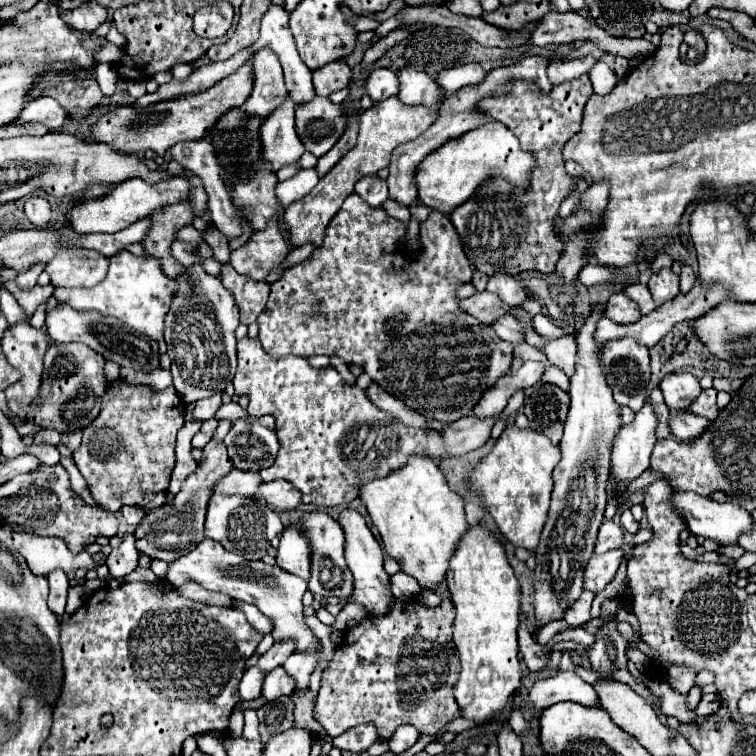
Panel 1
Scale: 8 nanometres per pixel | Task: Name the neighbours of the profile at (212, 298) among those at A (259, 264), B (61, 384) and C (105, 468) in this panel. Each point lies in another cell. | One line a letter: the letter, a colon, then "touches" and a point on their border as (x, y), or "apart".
A: apart
B: apart
C: touches (178, 394)

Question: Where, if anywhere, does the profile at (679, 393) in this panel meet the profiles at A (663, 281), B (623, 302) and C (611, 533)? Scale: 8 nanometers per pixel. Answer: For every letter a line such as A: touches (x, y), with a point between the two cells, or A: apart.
A: apart
B: apart
C: apart

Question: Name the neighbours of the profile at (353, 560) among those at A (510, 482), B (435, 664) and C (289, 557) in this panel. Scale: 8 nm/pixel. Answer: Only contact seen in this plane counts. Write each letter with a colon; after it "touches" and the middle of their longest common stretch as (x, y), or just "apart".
A: apart
B: touches (386, 614)
C: apart

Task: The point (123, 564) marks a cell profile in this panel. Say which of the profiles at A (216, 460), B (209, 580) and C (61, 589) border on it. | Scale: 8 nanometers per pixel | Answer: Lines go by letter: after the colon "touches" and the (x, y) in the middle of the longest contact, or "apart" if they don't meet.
A: touches (134, 542)
B: apart
C: apart

